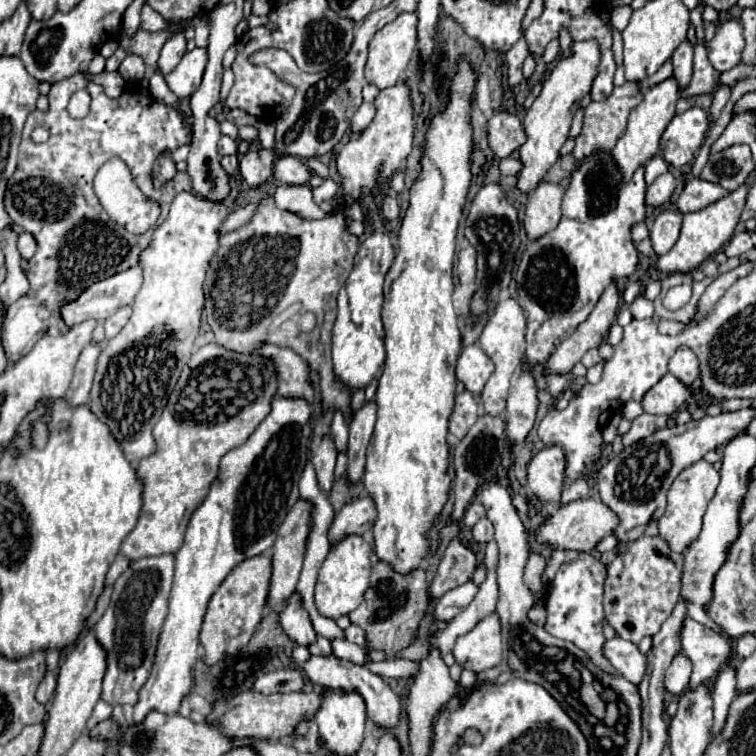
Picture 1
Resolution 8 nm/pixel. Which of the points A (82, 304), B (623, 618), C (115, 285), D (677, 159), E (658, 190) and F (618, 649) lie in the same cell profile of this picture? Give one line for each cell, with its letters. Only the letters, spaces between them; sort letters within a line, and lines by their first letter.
A C
B
D
E
F

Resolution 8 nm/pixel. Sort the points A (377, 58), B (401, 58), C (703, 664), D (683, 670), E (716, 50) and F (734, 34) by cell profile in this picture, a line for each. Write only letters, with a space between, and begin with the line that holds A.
A B
C
D
E F

